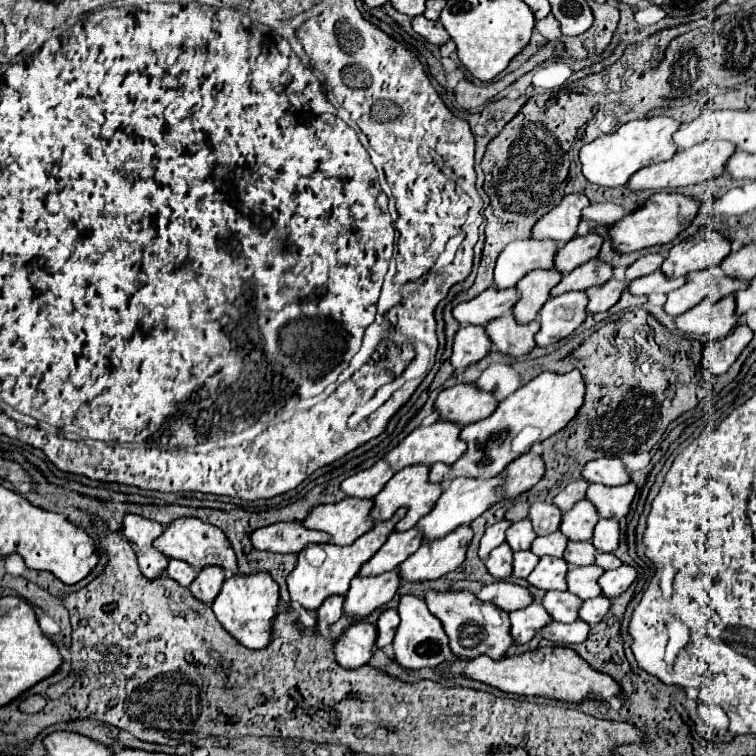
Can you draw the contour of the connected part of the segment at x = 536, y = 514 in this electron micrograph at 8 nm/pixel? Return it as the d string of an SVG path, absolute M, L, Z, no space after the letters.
M533 503L527 517L533 523L533 531L537 537L557 531L561 523L561 511L553 503Z

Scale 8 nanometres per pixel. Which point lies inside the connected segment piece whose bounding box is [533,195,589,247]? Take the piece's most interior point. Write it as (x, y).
(560, 224)

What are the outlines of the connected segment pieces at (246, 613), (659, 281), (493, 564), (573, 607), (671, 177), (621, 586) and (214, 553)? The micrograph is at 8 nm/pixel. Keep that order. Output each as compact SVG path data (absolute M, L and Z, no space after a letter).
M269 573L237 575L223 583L221 593L213 601L211 609L223 629L235 637L247 649L265 649L271 643L275 609L279 603L279 585L269 577Z
M655 271L651 275L639 277L637 281L633 281L629 285L629 293L633 295L651 295L651 293L669 293L673 289L679 289L681 285L687 283L687 277L679 277L679 279L669 279L665 277L661 271Z
M499 545L499 547L495 547L491 553L489 553L489 557L487 557L487 561L485 561L485 565L487 565L487 571L495 577L495 579L507 579L509 575L511 575L511 563L513 563L513 551L509 549L509 545Z
M549 591L543 597L545 611L557 623L573 623L577 619L577 605L581 605L581 603L583 601L577 601L577 597L573 597L573 593L567 593L567 591L563 591L563 593Z
M703 141L685 151L679 151L673 159L669 159L665 163L653 163L653 165L637 171L629 179L627 187L631 187L631 189L675 189L675 187L703 183L707 179L723 175L725 165L733 153L735 153L735 145L731 145L729 141Z
M621 565L619 569L613 569L613 571L605 571L597 583L601 587L601 595L603 597L609 597L609 599L615 599L619 597L637 577L637 569L635 567L629 567L629 565Z
M181 517L177 521L173 521L173 525L169 525L169 529L163 531L163 535L155 541L155 547L165 553L169 559L181 559L185 563L189 563L195 569L203 569L203 567L211 567L217 565L221 569L229 569L235 575L237 571L237 559L235 559L235 551L231 547L231 543L227 541L225 533L221 533L221 529L203 523L199 519L187 519Z

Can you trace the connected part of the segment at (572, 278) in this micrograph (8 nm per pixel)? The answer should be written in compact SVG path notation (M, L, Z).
M589 259L571 273L563 275L561 283L551 289L551 295L561 295L565 291L585 291L593 285L603 285L613 277L613 267L601 259Z

